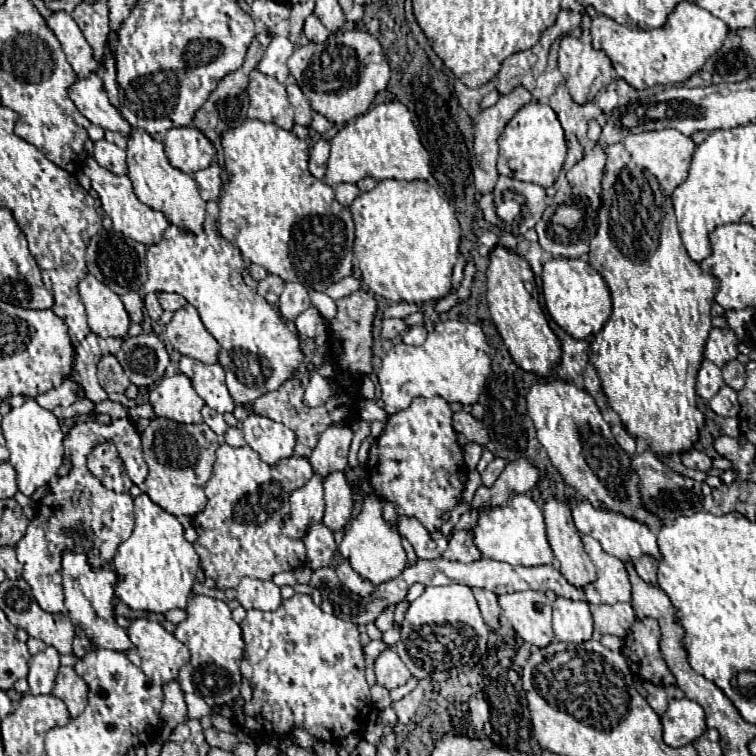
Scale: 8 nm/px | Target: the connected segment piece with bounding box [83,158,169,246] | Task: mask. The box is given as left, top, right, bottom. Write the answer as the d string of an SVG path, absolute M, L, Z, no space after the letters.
M93 158L87 160L83 172L89 176L93 190L99 194L99 200L101 200L101 206L103 206L105 214L113 220L113 230L119 230L119 232L123 232L125 236L129 236L129 238L145 244L145 246L155 244L155 242L161 240L165 228L169 226L165 214L159 212L159 210L153 210L153 208L147 206L147 204L143 204L143 202L133 194L131 180L129 180L127 176L111 174L109 170L101 168Z

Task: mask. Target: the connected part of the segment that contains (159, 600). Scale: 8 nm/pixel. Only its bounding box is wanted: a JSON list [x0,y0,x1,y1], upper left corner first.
[111,494,199,614]

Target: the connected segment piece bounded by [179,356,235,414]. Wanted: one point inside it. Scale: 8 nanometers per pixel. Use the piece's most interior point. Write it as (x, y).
(208, 380)

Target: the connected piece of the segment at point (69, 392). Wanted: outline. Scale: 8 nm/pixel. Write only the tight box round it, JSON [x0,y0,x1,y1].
[37,376,85,410]

